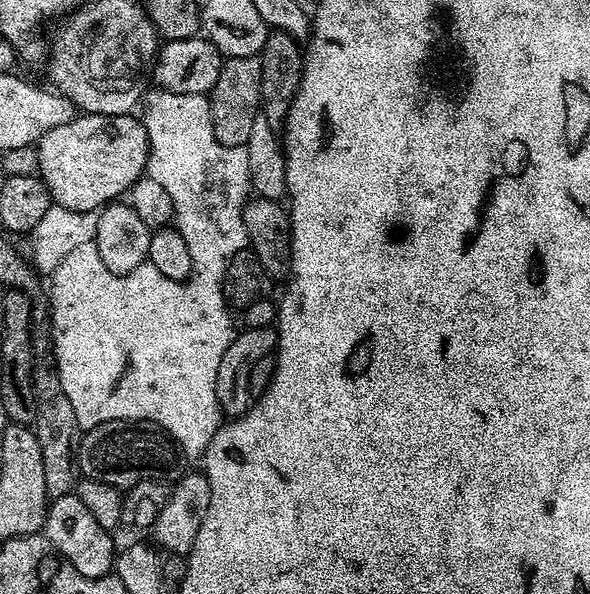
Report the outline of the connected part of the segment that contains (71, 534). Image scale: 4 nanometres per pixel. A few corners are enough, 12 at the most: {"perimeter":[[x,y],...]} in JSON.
{"perimeter":[[75,492],[51,498],[42,530],[78,575],[106,577],[117,549]]}

